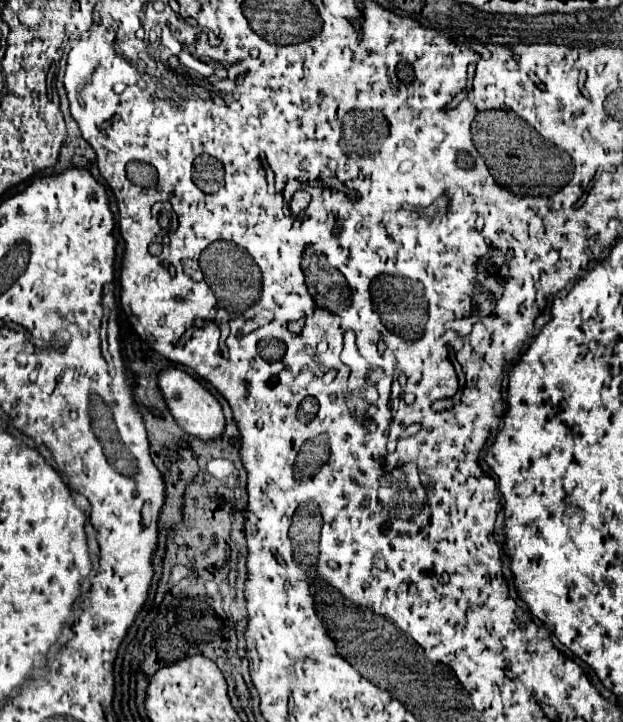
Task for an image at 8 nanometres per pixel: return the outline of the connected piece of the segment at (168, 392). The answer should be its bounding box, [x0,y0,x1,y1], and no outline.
[158,368,224,440]

